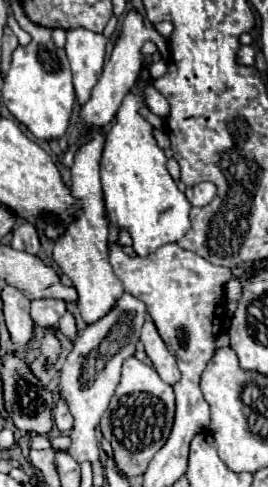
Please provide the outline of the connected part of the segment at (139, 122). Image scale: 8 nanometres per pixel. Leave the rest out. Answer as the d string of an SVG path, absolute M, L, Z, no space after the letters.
M146 82L126 94L116 114L118 122L106 136L106 158L102 156L100 160L100 182L104 190L108 220L114 226L128 228L134 240L134 250L142 258L150 256L164 244L178 242L190 228L188 214L192 208L166 170L166 156L152 136L152 124L138 114L138 108L144 104L144 86Z

